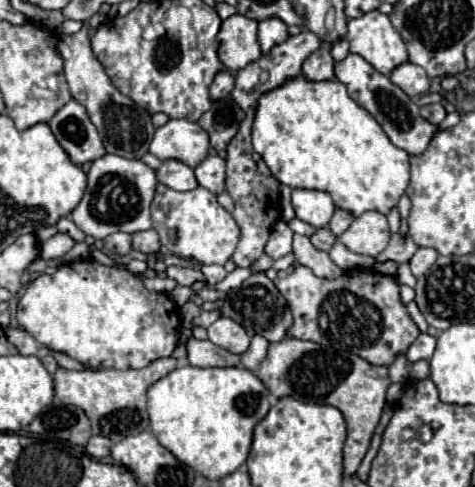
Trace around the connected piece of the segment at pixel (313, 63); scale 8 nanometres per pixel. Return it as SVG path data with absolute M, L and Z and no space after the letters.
M322 44L316 52L312 52L304 60L302 74L304 74L304 78L308 78L312 82L322 82L322 80L334 78L334 58L330 54L330 48L326 48L326 44Z

